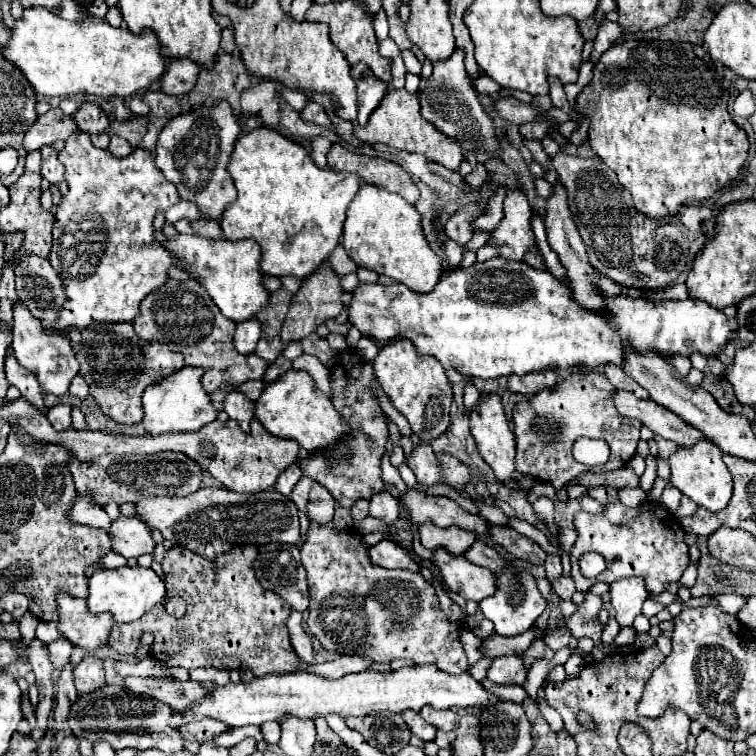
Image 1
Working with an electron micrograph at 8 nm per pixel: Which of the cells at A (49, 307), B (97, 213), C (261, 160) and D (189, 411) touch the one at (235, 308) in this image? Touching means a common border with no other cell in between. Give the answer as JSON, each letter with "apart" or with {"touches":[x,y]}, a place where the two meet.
{"A":"apart","B":{"touches":[169,251]},"C":{"touches":[257,244]},"D":"apart"}

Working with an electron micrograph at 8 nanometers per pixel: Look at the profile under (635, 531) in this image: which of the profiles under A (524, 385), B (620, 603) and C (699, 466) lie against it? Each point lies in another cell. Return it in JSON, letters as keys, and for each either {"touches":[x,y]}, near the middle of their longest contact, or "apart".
{"A":"apart","B":{"touches":[633,576]},"C":{"touches":[654,500]}}

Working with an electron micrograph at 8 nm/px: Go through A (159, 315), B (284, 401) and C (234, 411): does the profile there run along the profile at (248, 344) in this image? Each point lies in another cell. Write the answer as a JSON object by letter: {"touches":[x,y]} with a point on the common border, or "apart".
{"A":{"touches":[235,345]},"B":"apart","C":"apart"}

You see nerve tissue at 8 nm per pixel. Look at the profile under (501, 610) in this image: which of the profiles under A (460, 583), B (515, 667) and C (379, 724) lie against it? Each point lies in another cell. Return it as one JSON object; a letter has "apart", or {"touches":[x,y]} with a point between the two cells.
{"A":{"touches":[490,594]},"B":"apart","C":"apart"}

